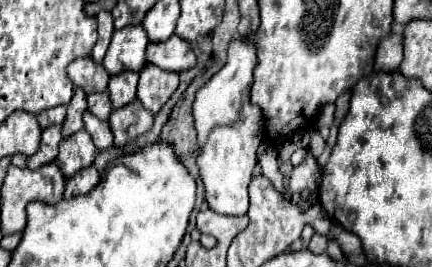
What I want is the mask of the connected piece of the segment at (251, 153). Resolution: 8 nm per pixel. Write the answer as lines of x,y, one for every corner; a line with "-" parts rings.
233,39
227,49
225,65
197,91
193,103
199,143
197,167
205,185
205,199
209,207
221,215
243,215
249,207
247,185
257,165
257,147
263,143
263,115
261,109
251,103
255,63
257,57
251,39

